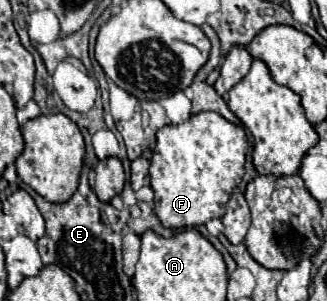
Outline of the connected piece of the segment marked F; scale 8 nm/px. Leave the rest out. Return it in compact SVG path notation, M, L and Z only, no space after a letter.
M215 112L193 114L177 126L157 132L157 148L151 158L149 178L155 192L155 214L165 228L195 228L211 218L221 218L225 204L243 178L247 154L243 128L229 124Z

